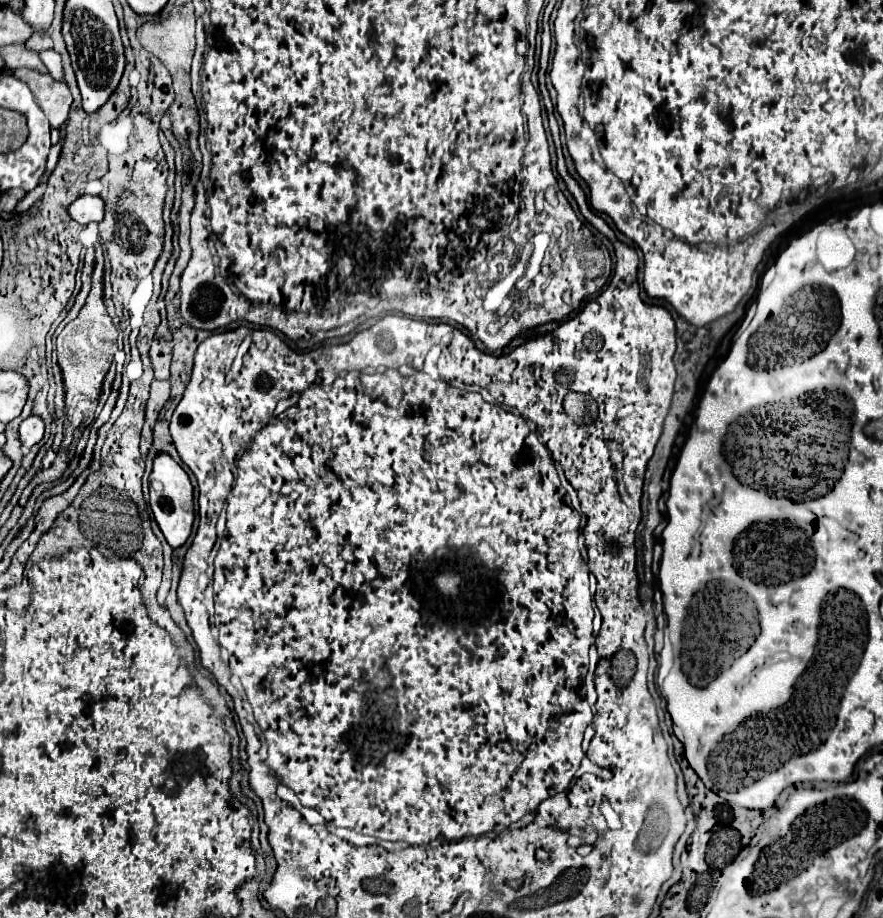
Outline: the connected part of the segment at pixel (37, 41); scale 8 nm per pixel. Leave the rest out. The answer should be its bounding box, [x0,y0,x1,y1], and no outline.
[24,32,53,52]

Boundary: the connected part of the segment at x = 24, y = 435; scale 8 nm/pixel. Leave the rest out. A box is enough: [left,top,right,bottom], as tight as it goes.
[19,415,43,451]

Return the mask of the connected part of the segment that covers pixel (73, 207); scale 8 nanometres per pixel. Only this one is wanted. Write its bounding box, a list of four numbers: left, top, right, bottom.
[67,195,103,225]

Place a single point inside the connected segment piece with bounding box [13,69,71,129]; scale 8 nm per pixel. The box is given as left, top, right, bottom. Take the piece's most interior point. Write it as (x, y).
(54, 97)

